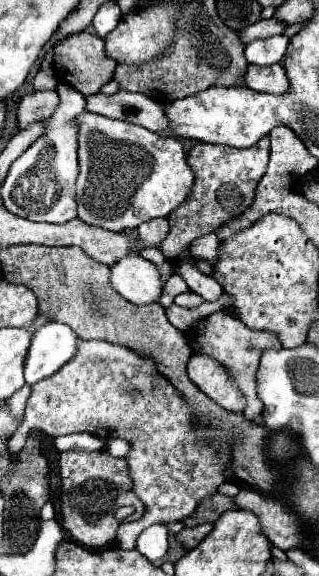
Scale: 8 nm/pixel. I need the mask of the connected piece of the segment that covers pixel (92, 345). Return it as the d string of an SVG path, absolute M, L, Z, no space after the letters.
M79 341L77 353L69 359L55 375L31 385L31 397L27 401L25 421L31 429L17 429L25 433L26 438L31 430L41 429L49 437L69 435L69 433L93 433L101 439L121 437L131 443L129 471L133 477L133 491L145 503L147 513L143 519L122 523L117 531L117 545L123 549L133 549L135 537L153 523L181 521L195 511L195 505L217 491L221 483L231 475L229 467L229 445L225 441L215 441L215 447L209 447L205 441L207 433L193 427L191 409L173 389L173 385L161 377L151 361L141 359L127 347L111 345L107 341Z

